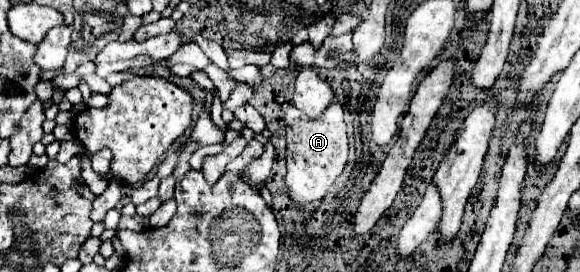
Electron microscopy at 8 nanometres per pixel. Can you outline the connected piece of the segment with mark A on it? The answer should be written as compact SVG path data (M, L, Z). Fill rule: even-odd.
M330 103L330 107L322 113L318 119L310 119L302 111L298 111L294 105L286 111L286 185L288 185L288 197L302 205L318 201L326 195L328 187L334 183L334 179L344 171L344 165L348 161L348 137L346 137L346 123L342 119L342 105Z

